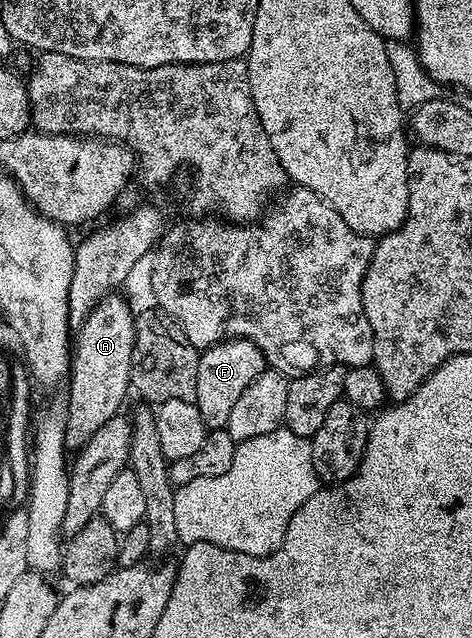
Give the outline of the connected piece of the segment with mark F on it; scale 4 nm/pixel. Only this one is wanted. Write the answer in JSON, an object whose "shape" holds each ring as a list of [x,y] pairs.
{"shape":[[[232,338],[220,340],[210,348],[202,349],[199,365],[197,366],[197,398],[195,405],[201,418],[207,423],[208,429],[226,428],[229,414],[237,398],[265,370],[265,357],[263,351],[252,340]]]}

